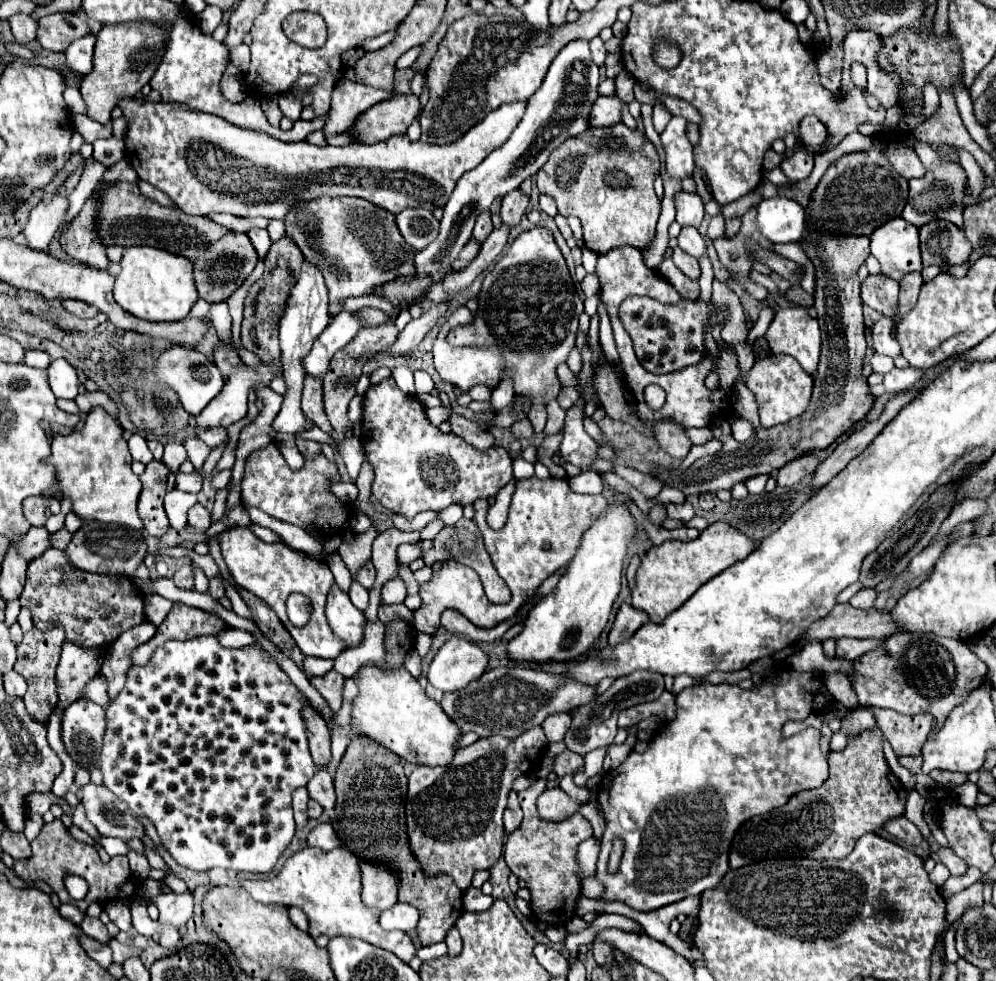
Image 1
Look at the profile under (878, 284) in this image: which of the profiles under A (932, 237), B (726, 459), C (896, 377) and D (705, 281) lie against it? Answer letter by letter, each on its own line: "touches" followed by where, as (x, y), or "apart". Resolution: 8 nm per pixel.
A: apart
B: touches (860, 294)
C: apart
D: apart

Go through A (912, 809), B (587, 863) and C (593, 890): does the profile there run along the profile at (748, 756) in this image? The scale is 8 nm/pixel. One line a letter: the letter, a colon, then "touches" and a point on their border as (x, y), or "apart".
A: apart
B: touches (598, 856)
C: touches (602, 883)

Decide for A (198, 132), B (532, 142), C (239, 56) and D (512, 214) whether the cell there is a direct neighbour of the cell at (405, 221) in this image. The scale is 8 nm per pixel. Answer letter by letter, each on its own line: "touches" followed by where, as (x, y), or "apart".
A: touches (414, 207)
B: touches (433, 239)
C: apart
D: apart

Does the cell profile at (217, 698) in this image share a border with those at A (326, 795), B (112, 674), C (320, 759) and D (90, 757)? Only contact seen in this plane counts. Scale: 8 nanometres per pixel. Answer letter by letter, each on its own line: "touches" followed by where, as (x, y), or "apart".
A: touches (312, 777)
B: touches (124, 685)
C: touches (307, 734)
D: touches (103, 737)

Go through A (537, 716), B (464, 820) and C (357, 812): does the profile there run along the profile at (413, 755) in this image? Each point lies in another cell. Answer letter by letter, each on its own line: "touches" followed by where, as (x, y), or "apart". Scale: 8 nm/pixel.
A: touches (451, 719)
B: touches (439, 765)
C: touches (379, 743)

